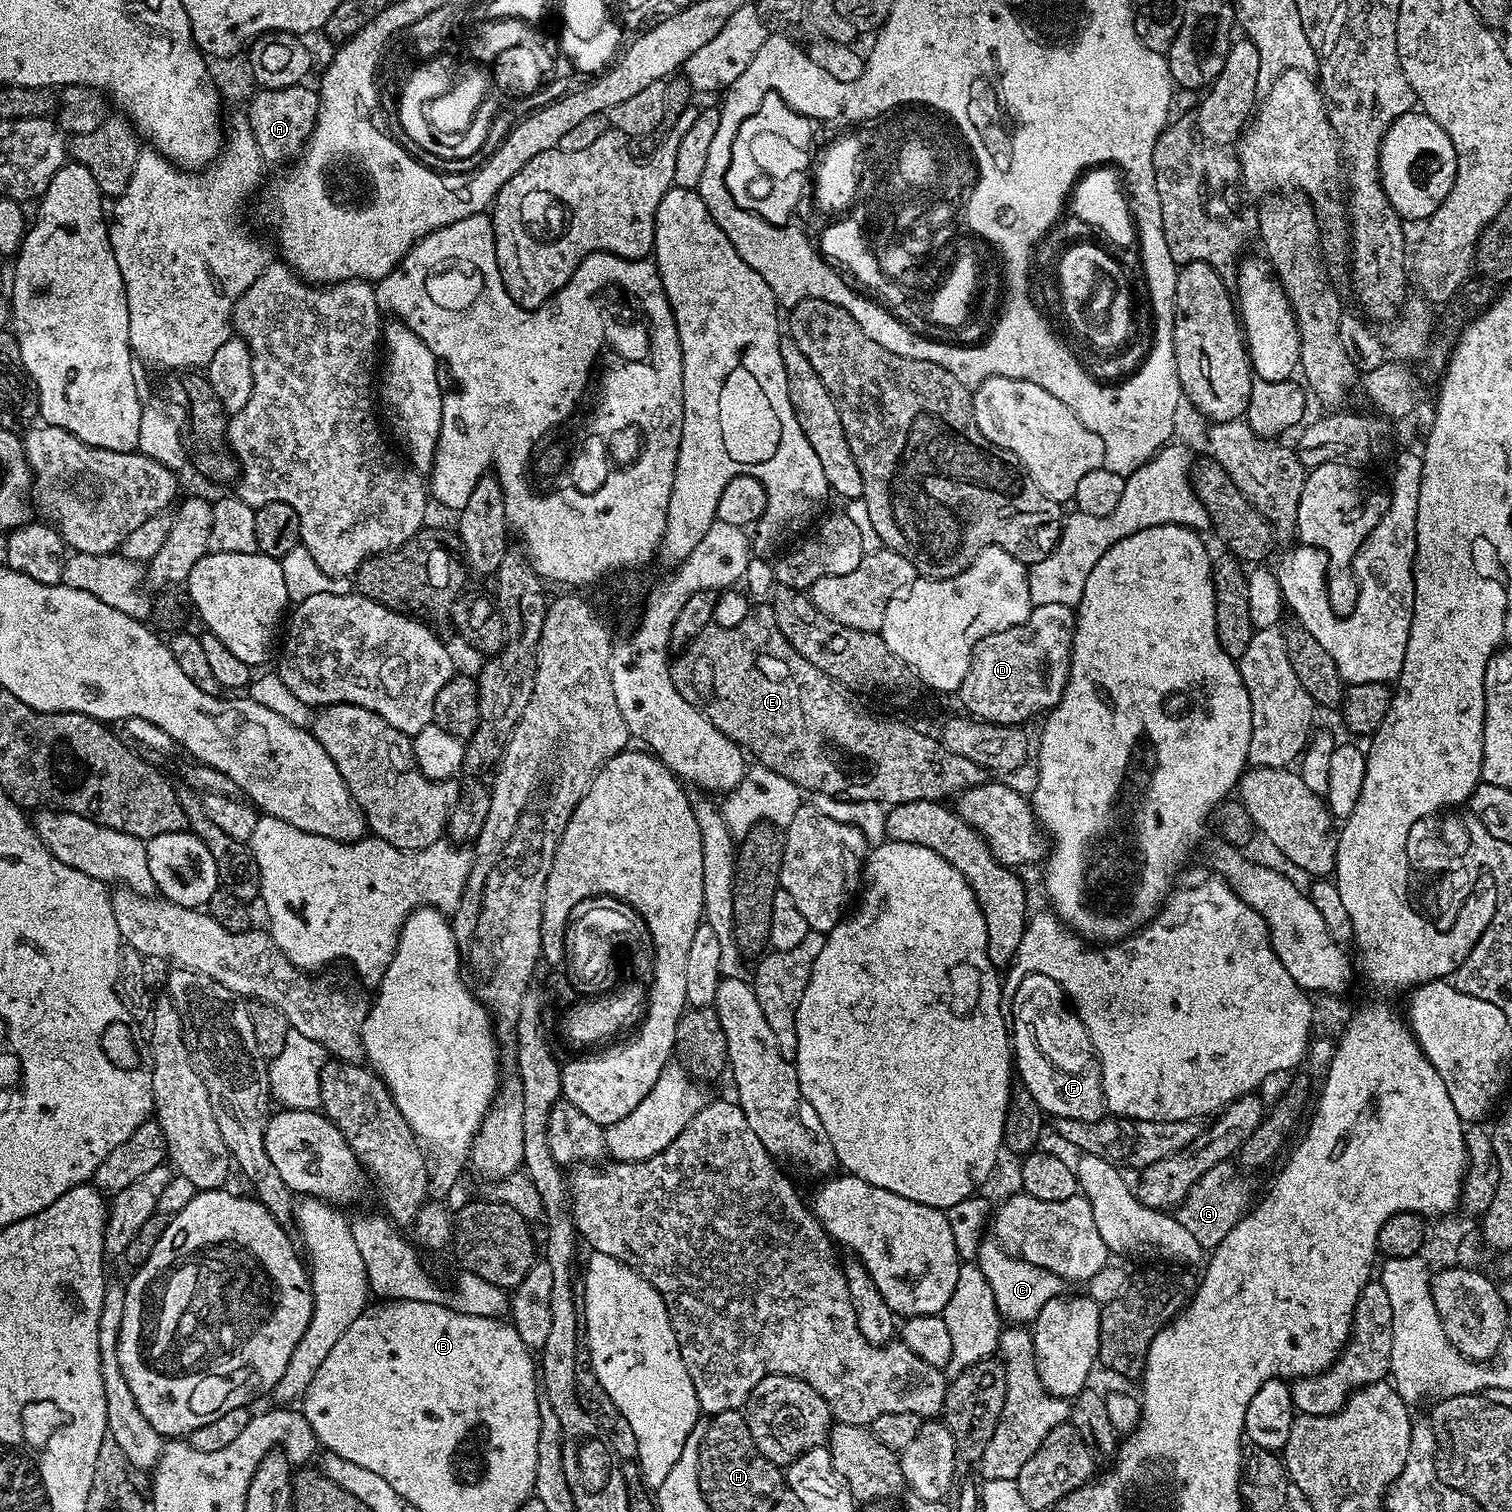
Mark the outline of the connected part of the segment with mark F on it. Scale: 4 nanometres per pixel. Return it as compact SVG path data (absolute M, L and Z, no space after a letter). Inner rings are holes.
M1037 972L1022 978L1018 990L1012 995L1010 1035L1019 1083L1026 1085L1030 1094L1034 1094L1034 1102L1038 1102L1043 1112L1052 1118L1074 1118L1082 1122L1105 1119L1104 1087L1096 1047L1092 1045L1086 1026L1066 999L1064 989L1054 982L1054 978L1046 978L1046 974Z

